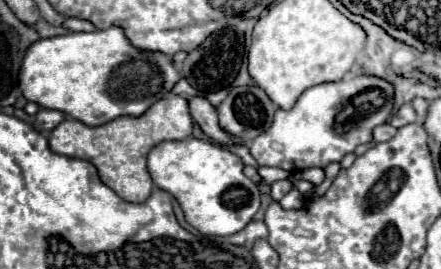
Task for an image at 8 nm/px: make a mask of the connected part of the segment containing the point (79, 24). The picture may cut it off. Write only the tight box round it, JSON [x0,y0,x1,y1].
[63,17,95,31]

